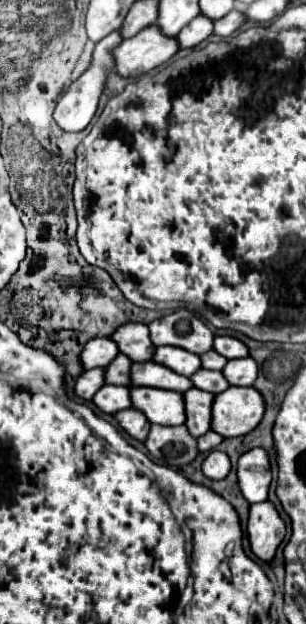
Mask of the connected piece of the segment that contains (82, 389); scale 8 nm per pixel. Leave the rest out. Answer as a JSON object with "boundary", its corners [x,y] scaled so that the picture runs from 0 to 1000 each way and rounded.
{"boundary":[[[340,588],[275,595],[248,611],[248,633],[268,639],[301,639],[301,633],[340,617]]]}

